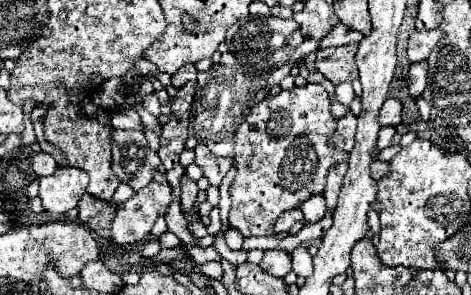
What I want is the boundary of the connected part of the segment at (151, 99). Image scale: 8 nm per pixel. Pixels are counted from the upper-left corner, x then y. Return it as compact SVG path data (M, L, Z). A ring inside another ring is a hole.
M156 93L149 94L143 97L142 100L143 107L152 115L159 116L161 114L160 108L161 104Z

